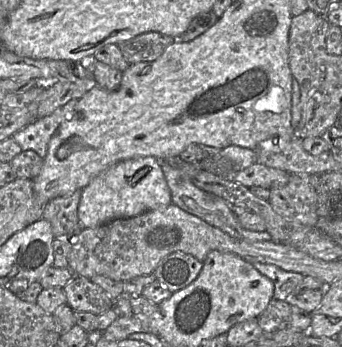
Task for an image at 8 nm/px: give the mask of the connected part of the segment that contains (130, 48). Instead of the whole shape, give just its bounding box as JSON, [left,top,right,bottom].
[118,32,174,64]

